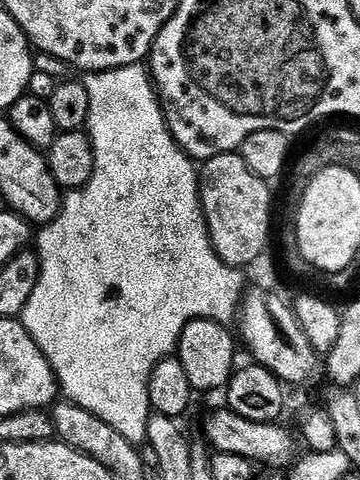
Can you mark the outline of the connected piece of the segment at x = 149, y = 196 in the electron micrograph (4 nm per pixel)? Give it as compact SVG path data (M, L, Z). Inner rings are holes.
M139 65L118 67L112 71L96 71L88 74L85 82L89 93L89 117L85 130L91 136L93 145L93 177L89 177L85 186L66 192L62 196L59 215L38 232L37 289L33 289L33 297L29 297L25 305L21 322L23 328L33 337L33 341L37 341L41 353L45 353L55 378L59 380L60 392L81 409L89 409L93 417L101 417L101 421L117 429L117 433L121 433L125 441L143 445L147 442L147 430L153 414L149 401L149 377L153 369L178 348L179 338L185 325L189 325L195 319L208 319L227 325L232 322L231 318L234 320L240 314L241 303L237 295L235 299L235 278L241 275L241 271L238 267L225 265L225 261L217 257L203 216L203 202L199 200L199 171L191 156L186 155L179 148L177 141L171 135L163 116L164 104L155 90L150 74Z

